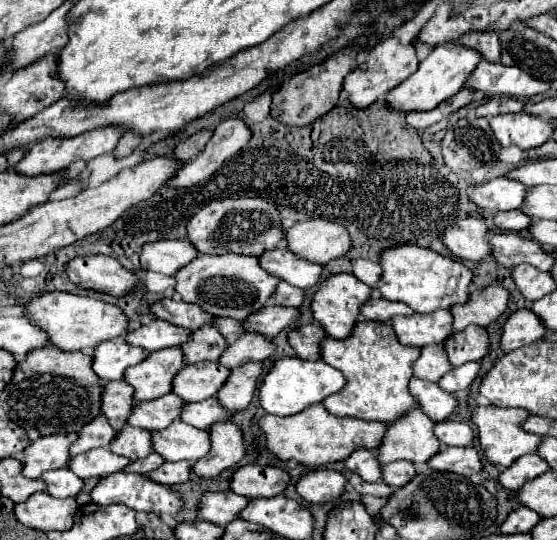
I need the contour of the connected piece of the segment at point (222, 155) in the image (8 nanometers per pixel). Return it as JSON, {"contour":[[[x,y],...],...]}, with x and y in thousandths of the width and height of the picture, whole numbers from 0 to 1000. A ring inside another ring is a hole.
{"contour":[[[404,220],[390,231],[379,261],[354,294],[332,302],[303,335],[303,346],[343,346],[382,324],[397,302],[447,265],[447,235],[433,220]]]}

